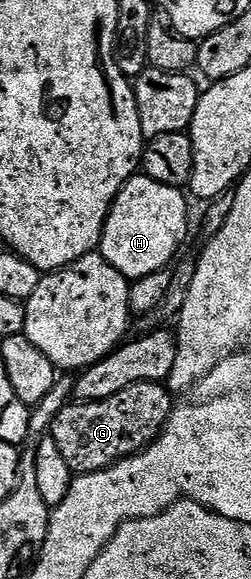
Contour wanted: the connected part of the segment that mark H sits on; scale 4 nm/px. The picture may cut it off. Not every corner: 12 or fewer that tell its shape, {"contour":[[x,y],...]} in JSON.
{"contour":[[137,173],[108,211],[98,253],[135,281],[188,235],[178,187]]}

